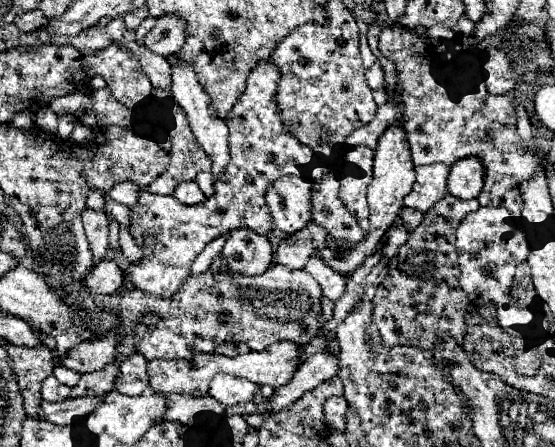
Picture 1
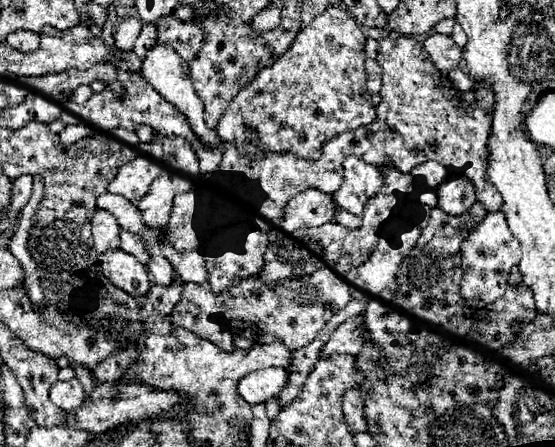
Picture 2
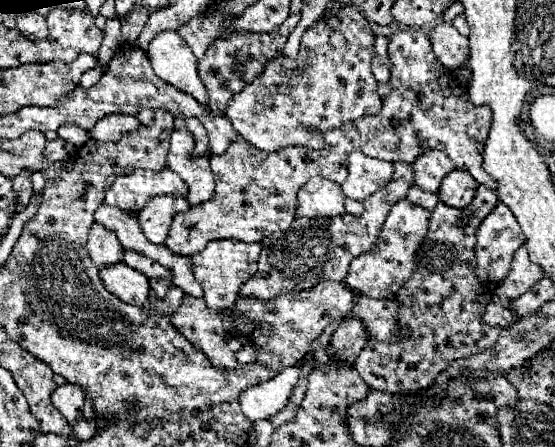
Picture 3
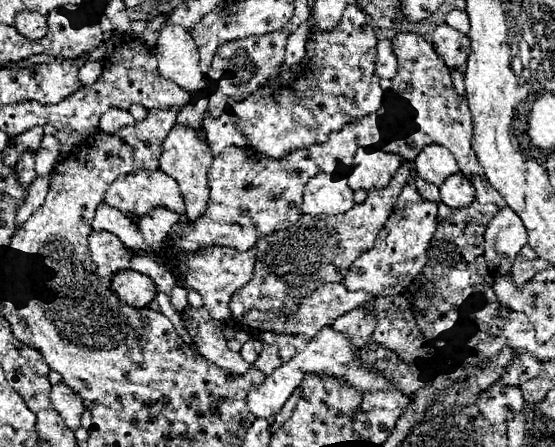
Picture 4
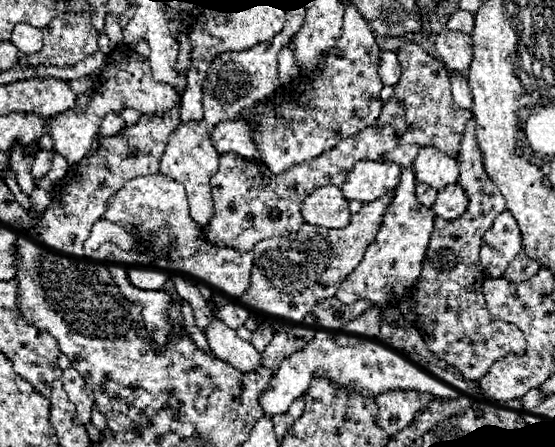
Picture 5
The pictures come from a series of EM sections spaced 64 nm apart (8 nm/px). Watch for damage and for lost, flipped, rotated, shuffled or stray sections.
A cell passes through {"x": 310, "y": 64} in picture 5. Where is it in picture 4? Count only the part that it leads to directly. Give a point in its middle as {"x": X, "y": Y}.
{"x": 327, "y": 13}

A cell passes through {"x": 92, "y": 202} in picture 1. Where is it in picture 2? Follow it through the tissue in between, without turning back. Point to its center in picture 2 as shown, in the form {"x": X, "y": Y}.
{"x": 131, "y": 219}

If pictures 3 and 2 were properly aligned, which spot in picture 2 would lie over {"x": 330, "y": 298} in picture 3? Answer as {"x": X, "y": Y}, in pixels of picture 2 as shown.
{"x": 335, "y": 288}

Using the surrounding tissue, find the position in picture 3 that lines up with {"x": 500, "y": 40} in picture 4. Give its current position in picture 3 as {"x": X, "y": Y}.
{"x": 503, "y": 40}

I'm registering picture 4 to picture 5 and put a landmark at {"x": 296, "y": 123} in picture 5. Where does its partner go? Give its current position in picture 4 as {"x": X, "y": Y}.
{"x": 302, "y": 112}

